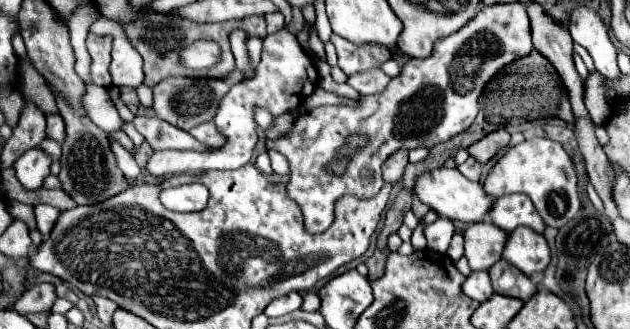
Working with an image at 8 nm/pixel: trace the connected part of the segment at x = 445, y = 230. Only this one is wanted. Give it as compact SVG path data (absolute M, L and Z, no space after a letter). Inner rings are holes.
M439 216L431 226L425 228L427 248L429 248L429 250L435 250L435 252L439 252L439 254L445 254L447 248L449 248L449 242L451 242L453 232L455 232L453 222Z

